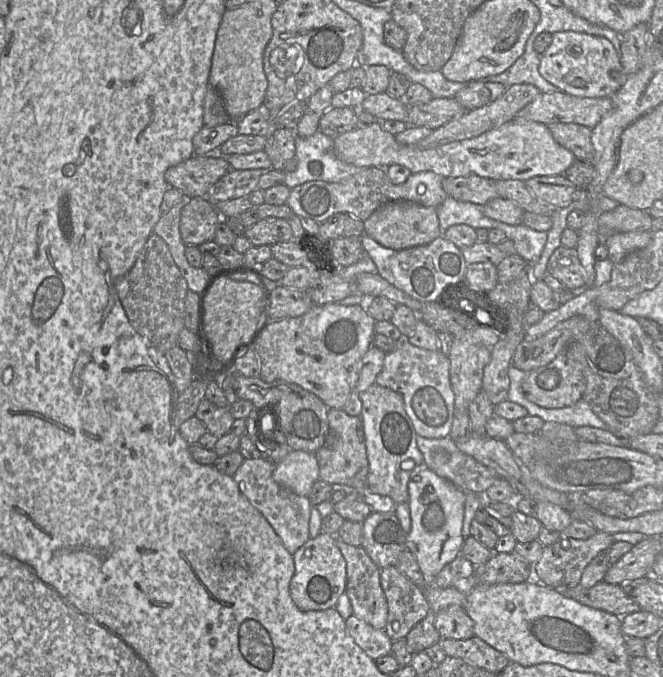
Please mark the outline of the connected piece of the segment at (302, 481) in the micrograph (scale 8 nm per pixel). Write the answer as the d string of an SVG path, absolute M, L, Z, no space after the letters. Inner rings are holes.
M291 450L281 462L275 465L272 477L281 487L299 496L308 496L314 483L319 480L319 465L315 454L301 450Z

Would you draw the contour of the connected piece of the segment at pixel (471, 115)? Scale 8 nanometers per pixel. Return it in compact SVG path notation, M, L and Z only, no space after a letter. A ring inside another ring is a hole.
M515 84L509 86L495 101L480 108L466 110L466 112L458 118L432 130L432 132L427 137L420 140L416 146L421 149L429 149L454 141L477 137L482 133L498 128L511 121L514 117L516 117L520 110L533 101L540 93L540 90L531 84Z

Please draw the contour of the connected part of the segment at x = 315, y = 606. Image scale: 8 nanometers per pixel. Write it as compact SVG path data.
M320 533L309 539L294 554L294 575L290 582L290 595L301 611L317 611L334 608L346 591L346 560L336 544L336 536Z

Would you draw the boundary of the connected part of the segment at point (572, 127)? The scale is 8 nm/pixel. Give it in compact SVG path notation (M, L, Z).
M552 123L547 126L555 141L570 150L576 159L592 163L595 156L592 129L576 123Z

